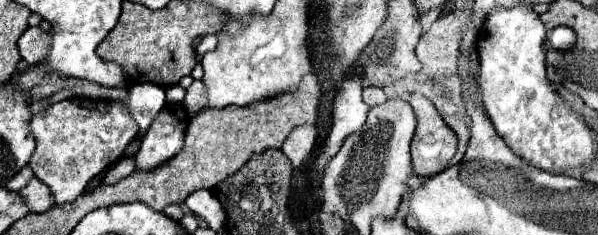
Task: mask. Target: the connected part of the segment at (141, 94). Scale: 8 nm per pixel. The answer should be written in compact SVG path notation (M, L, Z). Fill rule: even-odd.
M152 83L134 85L128 99L124 99L126 109L132 113L140 131L146 133L156 113L166 105L166 91Z

